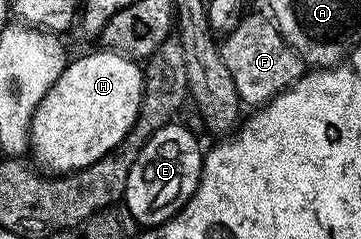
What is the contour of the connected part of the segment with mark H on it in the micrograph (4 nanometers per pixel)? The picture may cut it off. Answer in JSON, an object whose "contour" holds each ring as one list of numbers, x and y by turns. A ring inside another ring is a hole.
{"contour":[[102,52,87,53,76,61,68,60,63,66,61,75,53,83,53,87,49,87,45,99,41,99,33,115,29,153,30,156,35,156,34,164,48,174,75,173,78,169,97,163,97,159,113,151,113,147,117,147,117,143,125,139,125,135,137,119,137,111,143,98,143,70,140,62,125,57,122,53]]}

